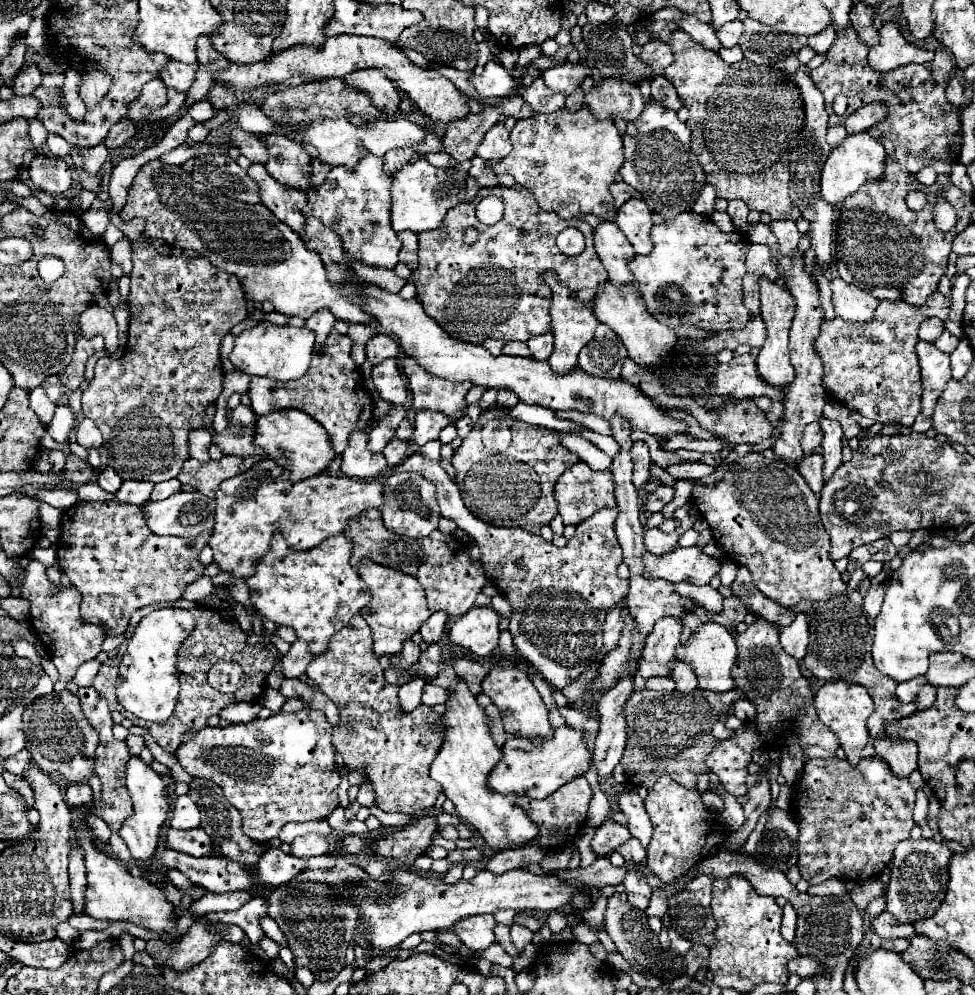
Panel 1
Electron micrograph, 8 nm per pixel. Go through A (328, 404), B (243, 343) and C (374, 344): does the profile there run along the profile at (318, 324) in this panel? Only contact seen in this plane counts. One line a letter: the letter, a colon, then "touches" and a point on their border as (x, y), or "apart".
A: touches (325, 339)
B: touches (311, 332)
C: apart

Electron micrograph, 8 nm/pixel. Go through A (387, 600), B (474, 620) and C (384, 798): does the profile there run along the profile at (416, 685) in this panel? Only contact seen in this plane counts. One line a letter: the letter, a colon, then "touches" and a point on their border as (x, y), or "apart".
A: apart
B: apart
C: touches (399, 704)

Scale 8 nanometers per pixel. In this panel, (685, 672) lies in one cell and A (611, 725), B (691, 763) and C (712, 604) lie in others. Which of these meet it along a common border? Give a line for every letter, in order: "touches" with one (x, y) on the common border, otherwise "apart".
A: apart
B: touches (685, 692)
C: apart

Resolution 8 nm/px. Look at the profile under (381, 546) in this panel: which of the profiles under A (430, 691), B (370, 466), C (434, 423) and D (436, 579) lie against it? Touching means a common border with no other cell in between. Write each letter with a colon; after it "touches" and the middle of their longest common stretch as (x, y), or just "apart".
A: apart
B: apart
C: apart
D: touches (422, 555)

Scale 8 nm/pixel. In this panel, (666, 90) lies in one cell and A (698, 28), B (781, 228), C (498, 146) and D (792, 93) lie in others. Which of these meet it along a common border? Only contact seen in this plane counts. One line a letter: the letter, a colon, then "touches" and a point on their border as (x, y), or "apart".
A: apart
B: apart
C: apart
D: touches (675, 89)

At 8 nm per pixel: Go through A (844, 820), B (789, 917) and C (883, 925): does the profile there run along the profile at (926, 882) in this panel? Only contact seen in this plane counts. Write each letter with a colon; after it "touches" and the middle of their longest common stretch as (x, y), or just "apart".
A: touches (896, 846)
B: apart
C: touches (897, 919)

